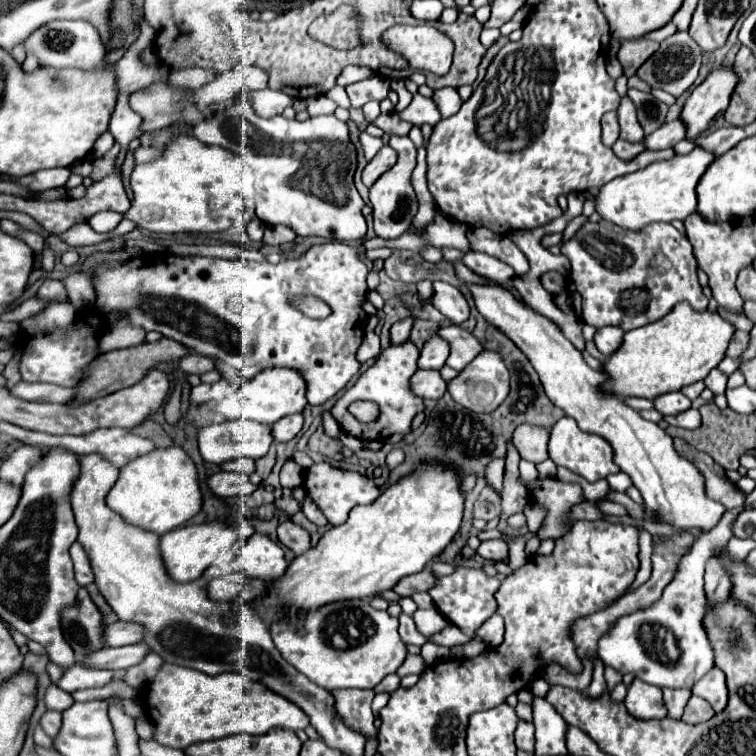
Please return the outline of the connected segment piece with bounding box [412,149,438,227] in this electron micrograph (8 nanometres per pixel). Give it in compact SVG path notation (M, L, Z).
M417 149L418 163L412 171L412 179L414 179L414 193L418 199L418 213L414 217L416 227L422 227L426 223L430 223L434 219L434 215L438 215L438 207L426 187L426 149Z

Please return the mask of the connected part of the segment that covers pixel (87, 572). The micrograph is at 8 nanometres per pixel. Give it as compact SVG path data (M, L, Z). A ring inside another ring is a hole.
M74 543L70 547L70 557L74 561L74 575L76 575L76 583L80 587L86 587L88 583L94 581L94 573L90 569L90 561L88 555L84 553L84 549L78 549L78 543Z

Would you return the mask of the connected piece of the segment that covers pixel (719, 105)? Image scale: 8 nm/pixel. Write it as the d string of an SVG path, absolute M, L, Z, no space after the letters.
M712 71L704 83L700 83L690 97L686 99L686 105L680 113L680 121L688 125L686 139L700 137L712 123L712 119L722 113L728 107L732 89L736 85L738 77L732 71Z

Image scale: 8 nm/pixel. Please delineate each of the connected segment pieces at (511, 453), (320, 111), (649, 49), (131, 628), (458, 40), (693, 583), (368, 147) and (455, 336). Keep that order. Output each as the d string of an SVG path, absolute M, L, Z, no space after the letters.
M511 439L507 442L508 459L504 465L504 487L502 487L502 515L500 515L500 525L498 529L504 533L504 525L506 519L516 513L522 511L522 507L528 501L528 491L526 487L518 481L520 479L520 471L518 471L518 453L514 451L514 445Z
M316 95L316 97L310 97L308 99L308 113L310 113L310 117L316 117L316 115L332 115L336 107L338 105L332 99L328 99L326 95Z
M640 39L640 41L624 41L618 51L618 61L624 67L624 75L632 77L636 75L638 67L658 49L656 41Z
M116 621L116 623L104 625L102 637L104 637L106 645L110 645L110 647L122 647L122 645L140 643L142 637L144 637L144 629L140 625L136 625L136 623Z
M460 12L457 21L453 24L444 24L442 21L428 21L428 23L440 29L442 33L446 33L456 45L454 65L442 77L430 75L430 87L432 89L442 89L442 87L458 89L462 85L472 85L478 77L478 67L486 53L486 47L480 43L482 25L478 23L478 19Z
M742 509L726 511L724 523L704 533L680 563L676 577L664 589L662 597L648 609L620 617L600 641L600 659L618 673L634 673L638 679L670 689L692 689L714 667L714 653L702 629L704 609L704 565L720 545L732 539L730 523Z
M366 131L360 133L360 143L362 143L362 149L364 149L368 161L370 161L370 159L380 151L380 147L382 147L382 139L372 137L372 135L368 135Z
M446 325L446 327L440 327L436 331L438 337L444 337L444 341L448 341L450 345L450 355L448 355L448 361L446 365L456 369L456 371L462 371L480 351L480 343L470 335L470 331L458 327L458 325Z

